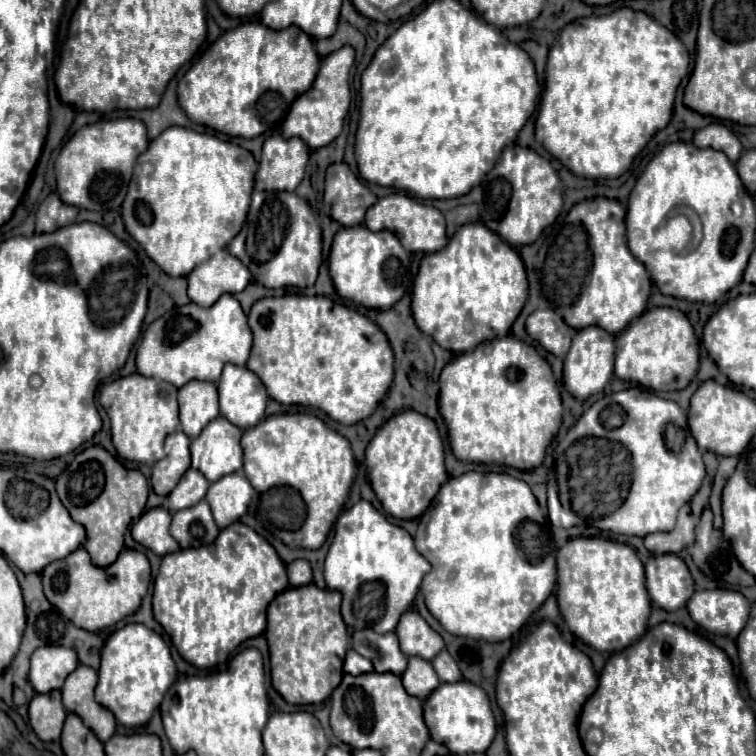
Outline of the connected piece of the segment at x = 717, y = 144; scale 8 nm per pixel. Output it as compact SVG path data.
M708 124L694 134L694 146L710 146L714 150L722 150L730 162L736 162L742 152L740 140L722 124Z

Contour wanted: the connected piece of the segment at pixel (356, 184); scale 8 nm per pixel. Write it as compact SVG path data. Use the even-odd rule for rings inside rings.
M346 162L330 164L326 170L324 212L342 226L358 226L364 222L366 210L376 196L358 180Z

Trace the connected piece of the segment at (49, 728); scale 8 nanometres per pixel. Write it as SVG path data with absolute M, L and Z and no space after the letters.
M52 690L48 694L34 694L28 704L28 718L32 730L40 740L60 740L62 724L66 718L60 690Z

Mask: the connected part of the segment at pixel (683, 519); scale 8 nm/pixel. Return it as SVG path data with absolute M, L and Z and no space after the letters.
M686 504L678 514L678 524L670 532L654 532L644 538L644 546L652 554L666 554L674 552L678 554L688 542L692 542L694 532L694 516L690 514L690 506Z

